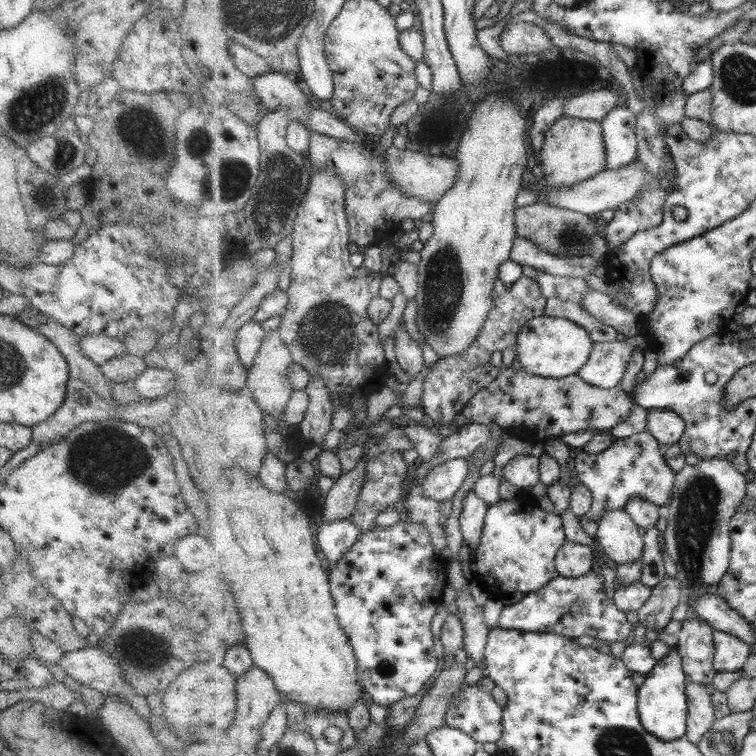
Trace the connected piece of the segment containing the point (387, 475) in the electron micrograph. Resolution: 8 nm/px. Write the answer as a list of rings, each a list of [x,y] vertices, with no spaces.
[[[387,449],[385,451],[385,460],[377,462],[377,464],[373,459],[367,463],[367,475],[361,490],[361,496],[351,516],[353,522],[359,528],[362,528],[363,532],[372,531],[377,527],[375,520],[383,510],[387,510],[387,506],[395,506],[400,503],[400,498],[405,492],[405,480],[408,480],[409,470],[411,470],[409,465],[409,463],[405,462],[405,456],[397,449]]]

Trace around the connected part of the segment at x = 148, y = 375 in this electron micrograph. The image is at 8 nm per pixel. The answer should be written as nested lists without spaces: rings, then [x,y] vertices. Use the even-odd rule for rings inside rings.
[[[147,367],[131,384],[141,399],[153,399],[170,396],[176,384],[176,377],[167,370]]]

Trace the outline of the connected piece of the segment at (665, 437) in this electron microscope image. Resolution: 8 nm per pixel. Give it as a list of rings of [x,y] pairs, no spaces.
[[[651,409],[648,414],[648,431],[662,445],[678,444],[684,435],[686,422],[675,412],[663,409]]]

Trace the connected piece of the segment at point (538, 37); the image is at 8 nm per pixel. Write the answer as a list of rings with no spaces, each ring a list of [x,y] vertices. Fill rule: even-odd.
[[[521,22],[505,27],[500,34],[500,44],[509,54],[537,54],[553,46],[549,32],[539,24]]]

